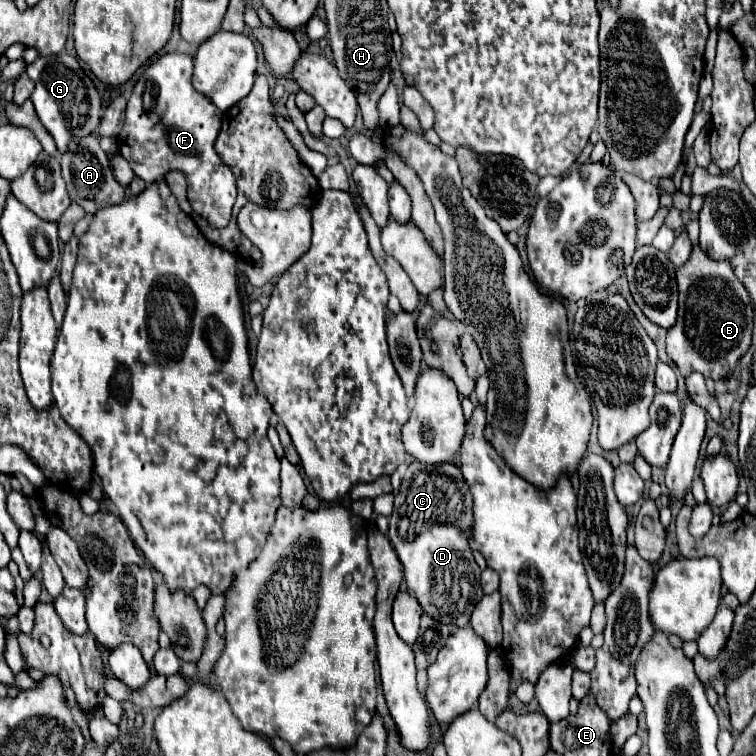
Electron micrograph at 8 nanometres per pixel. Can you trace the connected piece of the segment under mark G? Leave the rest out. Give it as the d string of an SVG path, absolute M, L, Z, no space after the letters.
M68 52L38 58L34 64L28 64L26 72L36 82L30 100L36 108L42 126L54 138L60 154L66 154L70 150L70 142L76 138L98 136L98 126L104 112L102 98L76 58L72 58Z

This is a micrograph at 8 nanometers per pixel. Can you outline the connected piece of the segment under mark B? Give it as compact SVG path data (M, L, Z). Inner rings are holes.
M698 246L686 264L676 268L678 280L678 320L668 330L666 352L676 362L682 376L700 372L714 382L732 374L738 360L748 352L752 340L752 302L742 282L736 280L728 262L710 260Z

